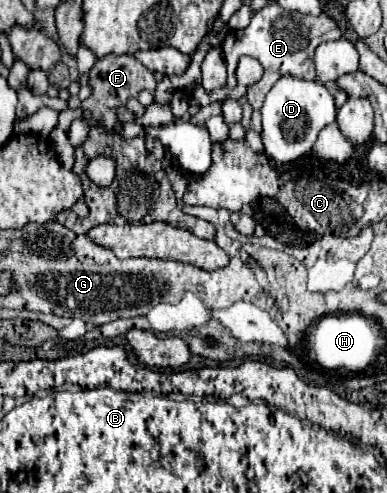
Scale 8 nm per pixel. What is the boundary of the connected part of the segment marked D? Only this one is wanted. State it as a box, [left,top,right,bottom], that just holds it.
[262,76,336,162]

